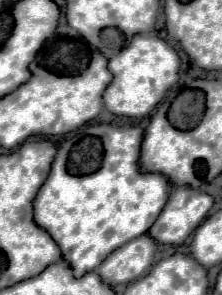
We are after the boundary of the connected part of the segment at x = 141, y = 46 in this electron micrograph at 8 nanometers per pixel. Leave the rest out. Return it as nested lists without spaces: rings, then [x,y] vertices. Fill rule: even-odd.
[[[137,34],[129,46],[109,60],[109,70],[113,74],[111,84],[107,86],[103,100],[105,108],[117,116],[127,118],[145,118],[153,112],[155,104],[161,102],[165,92],[179,80],[179,54],[177,50],[157,36]]]

